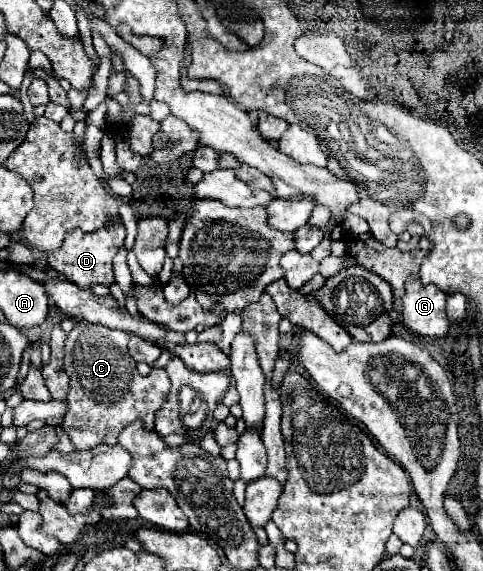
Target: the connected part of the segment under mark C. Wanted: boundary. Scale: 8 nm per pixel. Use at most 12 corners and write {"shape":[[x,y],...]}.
{"shape":[[78,321],[64,345],[64,431],[78,449],[154,429],[170,379],[128,333]]}

